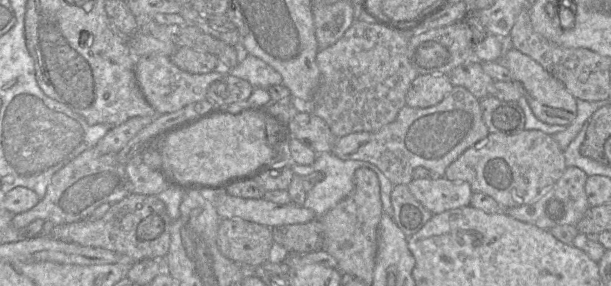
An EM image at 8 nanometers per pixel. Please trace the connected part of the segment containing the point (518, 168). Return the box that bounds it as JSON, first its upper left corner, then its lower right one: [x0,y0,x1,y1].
[445,130,566,209]

